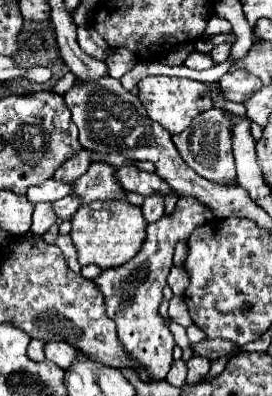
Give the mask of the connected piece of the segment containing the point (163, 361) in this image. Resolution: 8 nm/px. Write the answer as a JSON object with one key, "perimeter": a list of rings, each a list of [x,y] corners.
{"perimeter":[[[180,196],[172,214],[160,218],[158,222],[148,224],[148,236],[140,252],[120,268],[104,270],[94,282],[98,290],[106,298],[106,314],[116,322],[118,338],[128,352],[128,356],[136,362],[140,370],[146,370],[152,380],[164,380],[172,366],[172,350],[174,338],[168,330],[168,318],[160,318],[158,306],[162,302],[162,288],[166,286],[166,276],[172,266],[174,246],[180,240],[188,240],[190,232],[204,222],[210,222],[212,210],[196,198]]]}

